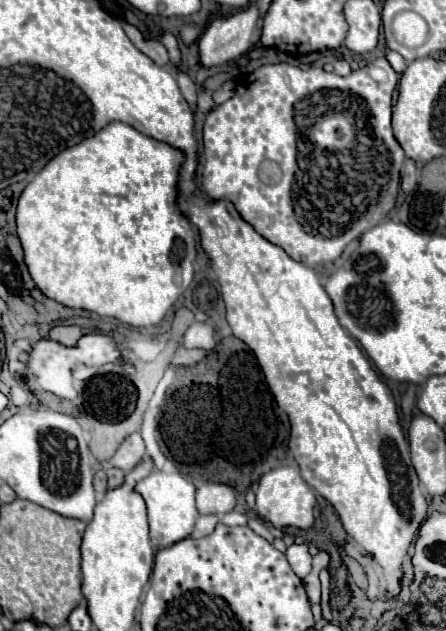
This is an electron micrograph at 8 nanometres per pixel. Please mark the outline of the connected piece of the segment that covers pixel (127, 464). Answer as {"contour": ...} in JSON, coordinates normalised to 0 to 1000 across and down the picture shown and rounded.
{"contour":[[[298,686],[289,689],[271,708],[262,712],[262,718],[249,724],[249,737],[262,740],[262,743],[276,743],[276,746],[294,746],[303,743],[321,727],[325,727],[330,715],[325,715],[325,702],[316,696],[312,686]]]}

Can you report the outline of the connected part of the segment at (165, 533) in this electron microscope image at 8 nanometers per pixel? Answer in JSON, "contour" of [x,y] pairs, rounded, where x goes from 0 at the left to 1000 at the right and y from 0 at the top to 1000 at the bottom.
{"contour":[[[339,750],[303,769],[303,778],[330,797],[330,819],[334,819],[334,851],[348,867],[379,867],[410,851],[424,851],[433,832],[446,819],[437,807],[437,769],[419,762],[401,750]]]}

